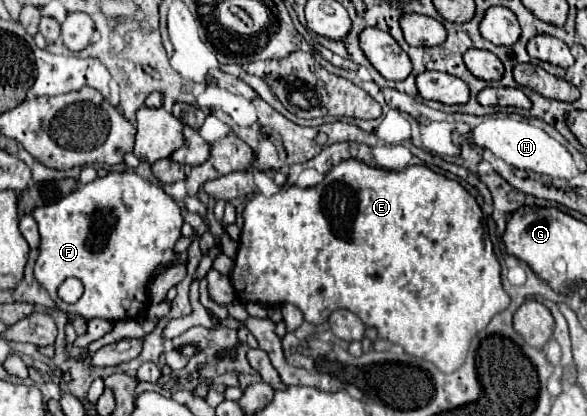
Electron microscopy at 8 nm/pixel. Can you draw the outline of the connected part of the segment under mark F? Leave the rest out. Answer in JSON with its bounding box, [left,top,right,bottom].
[33,172,181,322]

